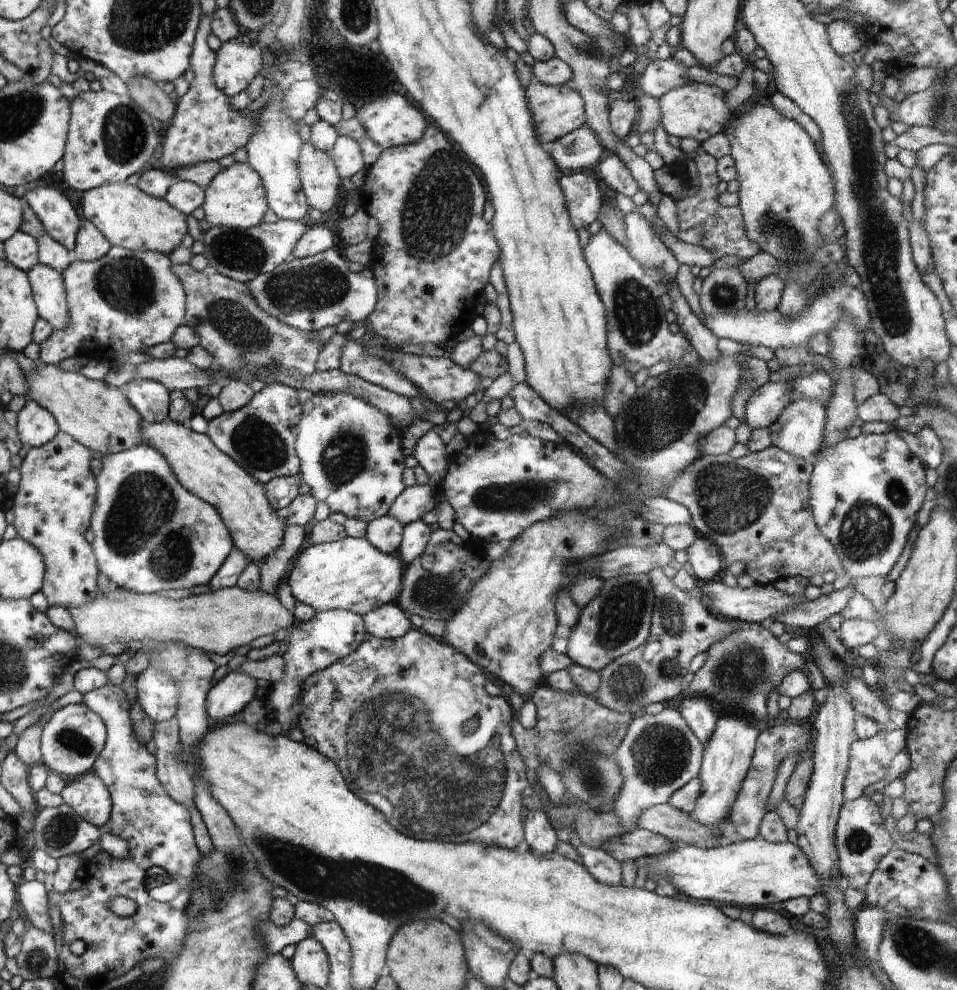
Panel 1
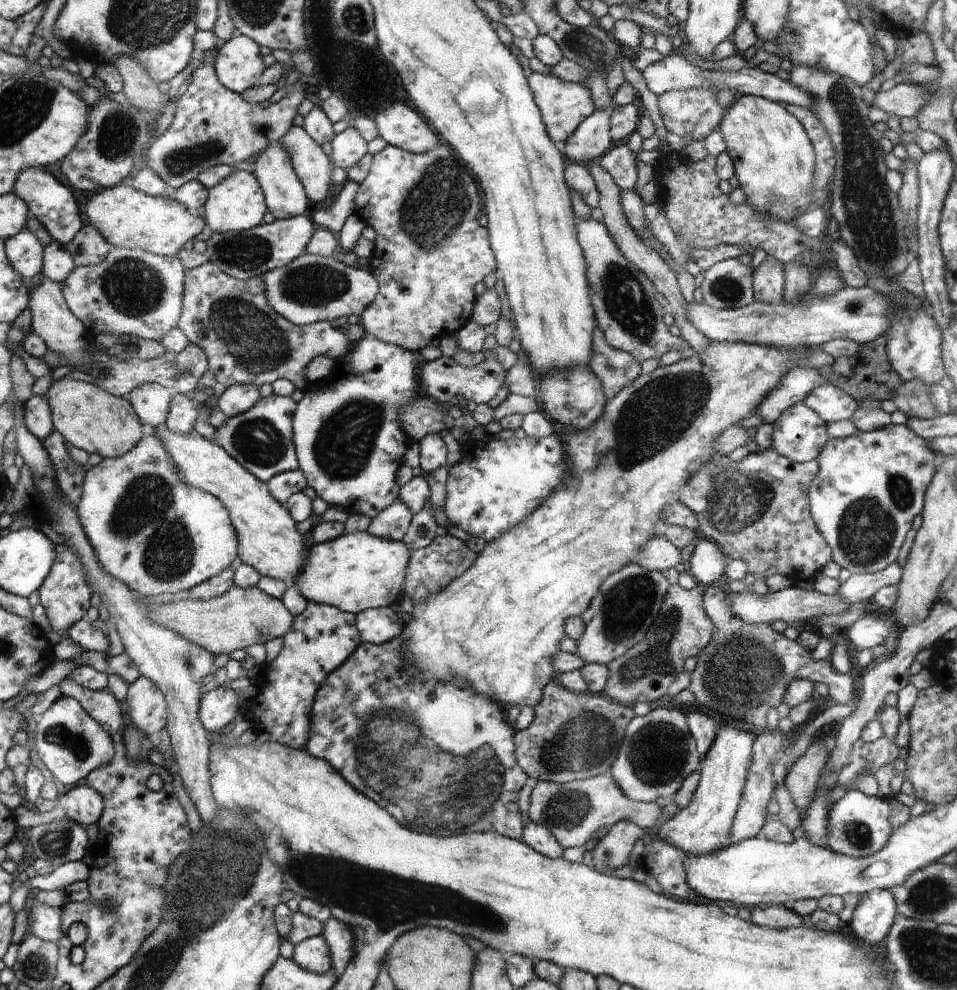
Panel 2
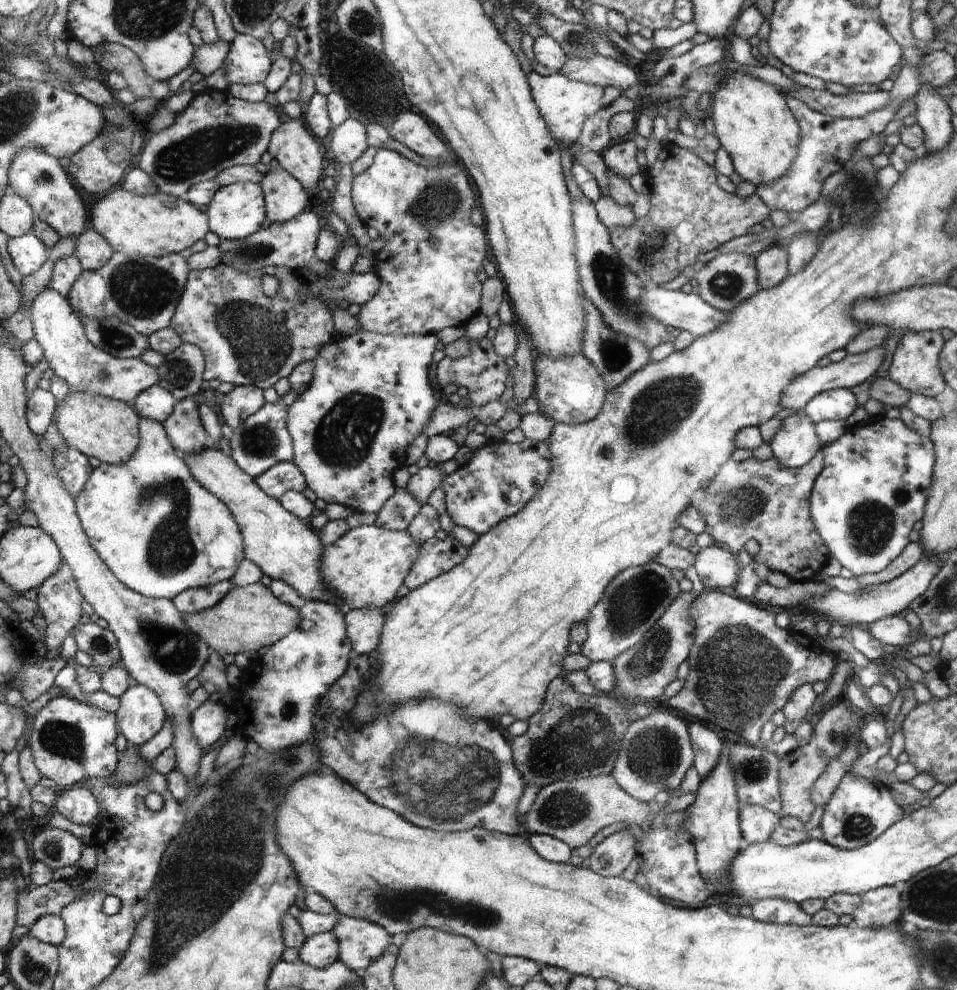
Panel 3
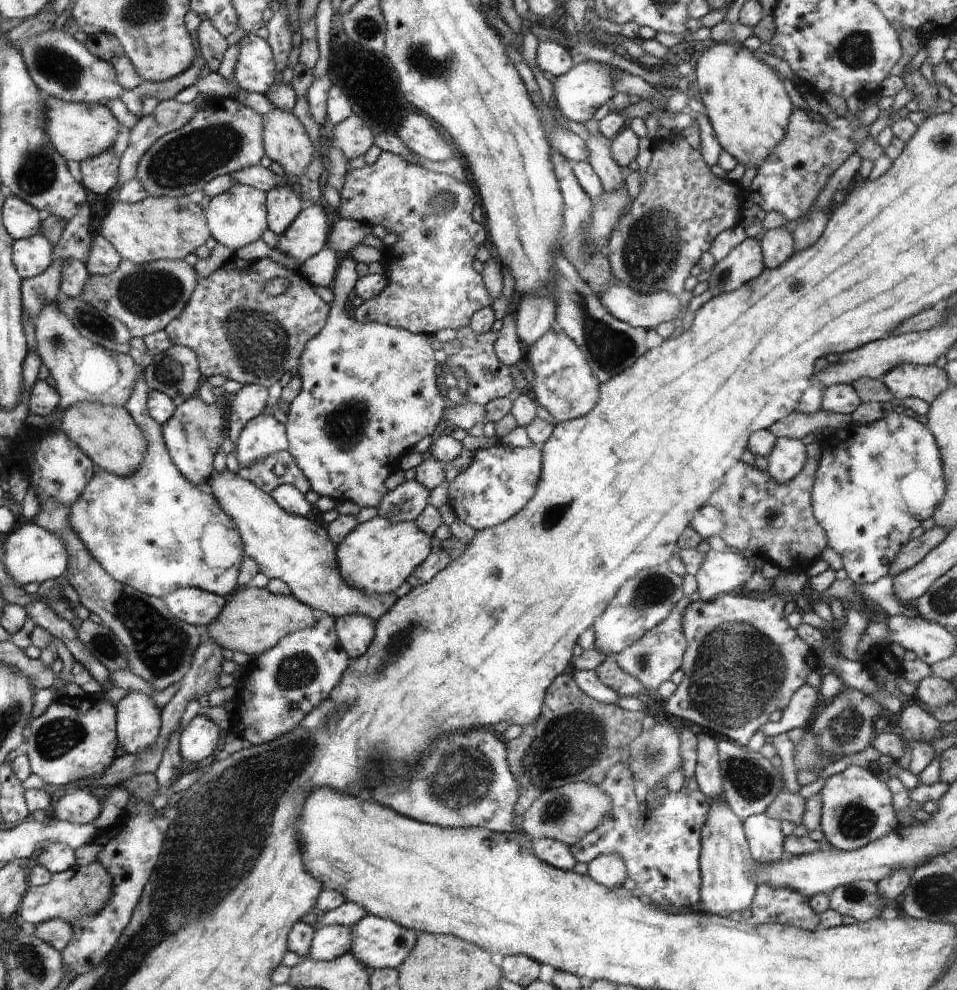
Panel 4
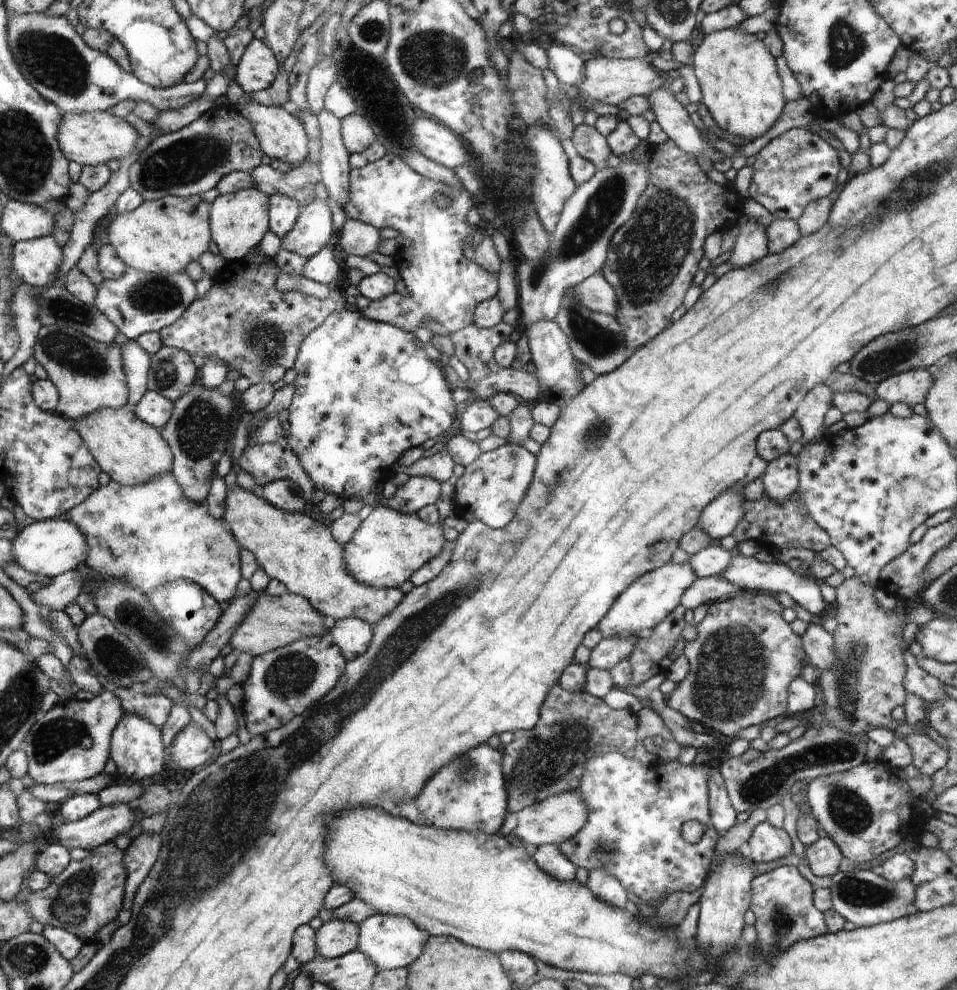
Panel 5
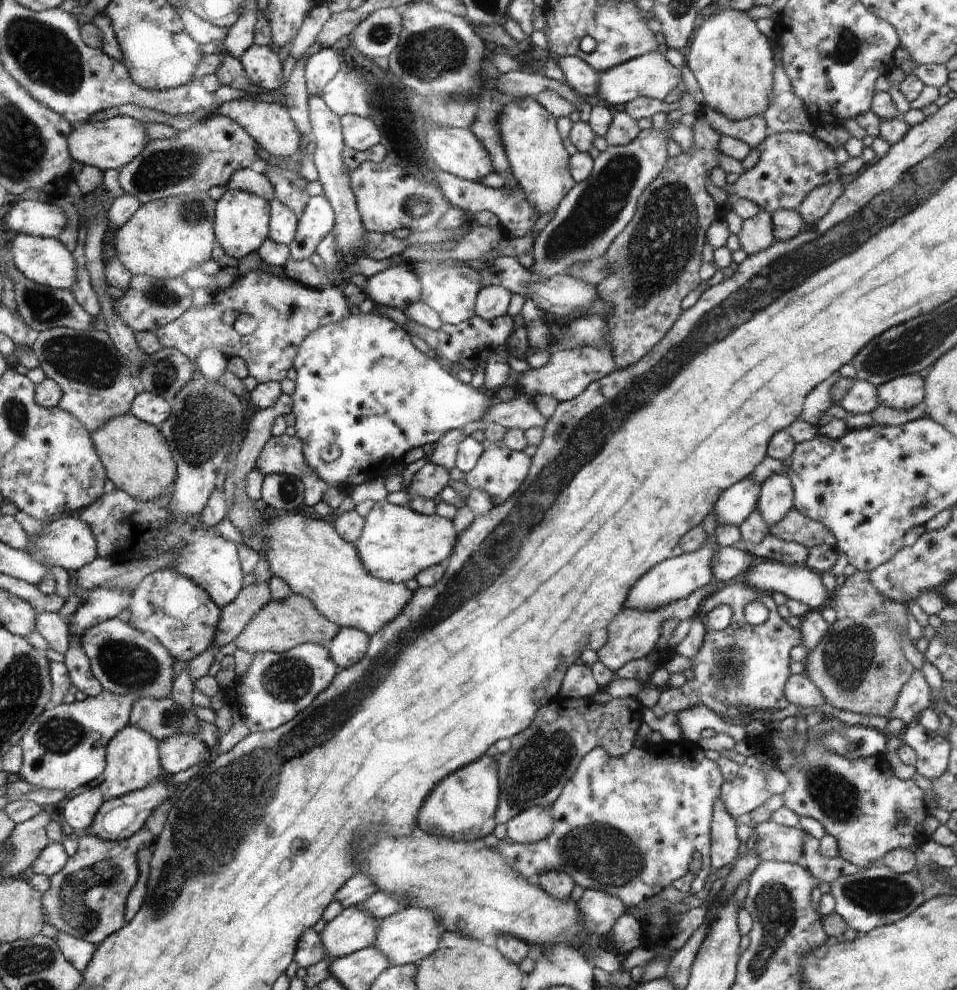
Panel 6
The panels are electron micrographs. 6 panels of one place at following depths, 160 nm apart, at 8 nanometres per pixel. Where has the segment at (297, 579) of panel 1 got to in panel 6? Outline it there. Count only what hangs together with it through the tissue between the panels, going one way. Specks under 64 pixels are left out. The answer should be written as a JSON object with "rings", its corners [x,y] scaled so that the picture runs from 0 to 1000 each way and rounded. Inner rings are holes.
{"rings":[[[401,504],[393,506],[383,522],[381,522],[379,538],[371,553],[374,555],[375,562],[378,564],[385,578],[389,578],[391,582],[400,587],[423,589],[428,584],[434,584],[438,578],[445,577],[447,573],[468,568],[478,547],[479,540],[471,525],[460,522],[456,518],[443,520],[432,516],[425,509],[413,510]]]}

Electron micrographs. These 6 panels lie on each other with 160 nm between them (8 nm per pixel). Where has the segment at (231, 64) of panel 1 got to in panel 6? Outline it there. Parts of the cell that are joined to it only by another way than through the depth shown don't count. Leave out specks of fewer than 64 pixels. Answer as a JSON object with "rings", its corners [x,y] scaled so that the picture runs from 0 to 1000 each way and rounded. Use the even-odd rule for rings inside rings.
{"rings":[[[263,45],[255,55],[249,59],[254,65],[255,73],[261,80],[261,83],[269,88],[274,88],[276,91],[288,93],[294,92],[299,80],[296,76],[296,63],[290,60],[289,53],[284,51],[280,45]]]}

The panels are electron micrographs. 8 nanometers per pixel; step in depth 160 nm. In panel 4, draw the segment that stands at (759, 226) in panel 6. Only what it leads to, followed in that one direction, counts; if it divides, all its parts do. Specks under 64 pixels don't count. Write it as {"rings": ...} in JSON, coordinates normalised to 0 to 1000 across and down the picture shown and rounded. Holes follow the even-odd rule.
{"rings":[[[780,240],[775,246],[768,248],[761,259],[748,266],[740,281],[740,289],[746,299],[757,295],[767,295],[782,283],[787,283],[798,273],[798,261],[795,243]]]}

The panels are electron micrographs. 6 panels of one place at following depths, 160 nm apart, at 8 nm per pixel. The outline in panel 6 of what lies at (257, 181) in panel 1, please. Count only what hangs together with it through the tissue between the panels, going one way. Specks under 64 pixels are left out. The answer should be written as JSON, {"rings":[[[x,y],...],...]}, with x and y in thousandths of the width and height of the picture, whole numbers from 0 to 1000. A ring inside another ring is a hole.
{"rings":[[[238,191],[226,203],[226,244],[239,260],[251,264],[258,257],[269,255],[278,242],[278,238],[280,238],[280,220],[282,220],[282,208],[272,197]]]}

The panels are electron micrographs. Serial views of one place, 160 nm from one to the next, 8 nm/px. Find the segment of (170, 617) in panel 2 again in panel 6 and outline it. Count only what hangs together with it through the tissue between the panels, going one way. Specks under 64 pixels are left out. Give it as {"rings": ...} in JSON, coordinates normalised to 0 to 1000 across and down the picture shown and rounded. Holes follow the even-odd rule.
{"rings":[[[304,599],[297,606],[283,604],[278,608],[246,644],[246,649],[248,655],[253,655],[263,662],[275,659],[296,660],[316,649],[342,652],[355,636],[355,632],[343,626],[322,603]]]}

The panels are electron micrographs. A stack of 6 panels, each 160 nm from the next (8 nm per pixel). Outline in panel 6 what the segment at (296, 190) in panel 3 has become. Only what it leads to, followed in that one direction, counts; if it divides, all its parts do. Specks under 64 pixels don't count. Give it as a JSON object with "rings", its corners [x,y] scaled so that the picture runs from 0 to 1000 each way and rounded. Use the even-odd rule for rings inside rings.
{"rings":[[[288,200],[282,204],[282,210],[284,210],[284,214],[282,214],[282,240],[288,246],[301,249],[311,236],[311,218],[303,212],[303,209],[295,206]]]}

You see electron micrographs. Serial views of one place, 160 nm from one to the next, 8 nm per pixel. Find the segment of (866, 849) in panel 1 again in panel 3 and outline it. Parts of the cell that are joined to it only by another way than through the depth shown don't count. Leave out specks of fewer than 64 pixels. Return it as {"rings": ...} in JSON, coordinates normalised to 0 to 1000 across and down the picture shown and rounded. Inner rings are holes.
{"rings":[[[896,777],[884,781],[867,808],[862,812],[856,834],[860,838],[860,848],[879,858],[896,858],[917,846],[929,834],[946,825],[943,815],[932,806],[929,795],[924,790],[909,790],[896,785]]]}

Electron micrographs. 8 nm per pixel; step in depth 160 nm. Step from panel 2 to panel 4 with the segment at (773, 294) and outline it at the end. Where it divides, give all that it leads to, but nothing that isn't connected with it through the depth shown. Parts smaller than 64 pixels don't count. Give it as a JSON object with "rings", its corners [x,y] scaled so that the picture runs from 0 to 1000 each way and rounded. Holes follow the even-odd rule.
{"rings":[[[823,230],[800,232],[795,243],[799,271],[813,271],[832,253],[828,234]]]}

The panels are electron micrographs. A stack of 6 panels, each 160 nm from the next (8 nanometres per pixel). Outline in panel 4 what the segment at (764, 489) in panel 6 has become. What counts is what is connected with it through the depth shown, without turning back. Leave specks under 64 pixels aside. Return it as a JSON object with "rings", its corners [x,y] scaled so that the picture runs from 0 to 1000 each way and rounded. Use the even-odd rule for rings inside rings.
{"rings":[[[813,442],[811,451],[807,453],[807,459],[801,464],[800,479],[805,481],[805,485],[819,489],[840,474],[843,467],[842,451],[837,444]]]}

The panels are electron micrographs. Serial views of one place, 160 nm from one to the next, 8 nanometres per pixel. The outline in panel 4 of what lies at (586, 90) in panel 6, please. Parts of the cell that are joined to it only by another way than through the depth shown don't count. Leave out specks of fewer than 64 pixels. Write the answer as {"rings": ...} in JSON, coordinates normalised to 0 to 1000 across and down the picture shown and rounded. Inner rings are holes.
{"rings":[[[564,42],[560,63],[562,68],[583,79],[600,69],[596,51],[581,42]]]}

